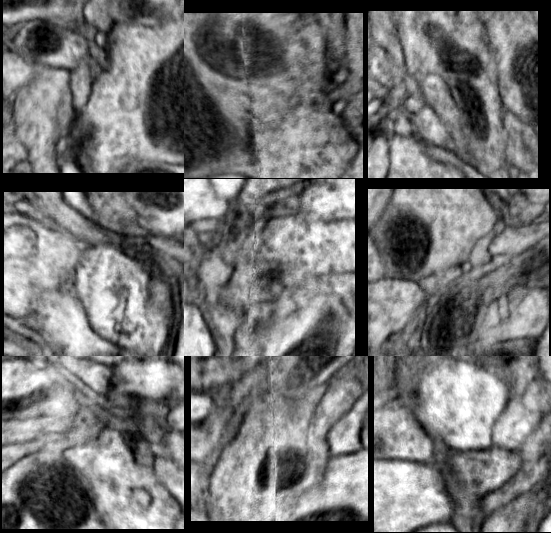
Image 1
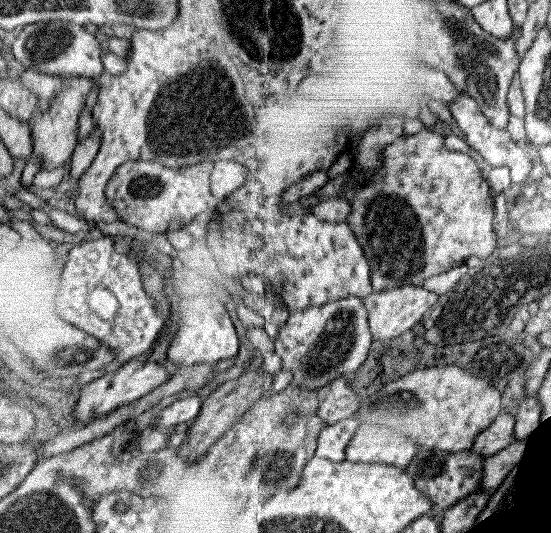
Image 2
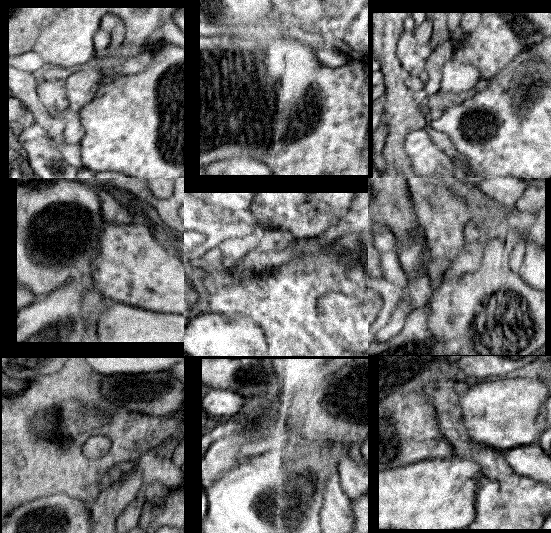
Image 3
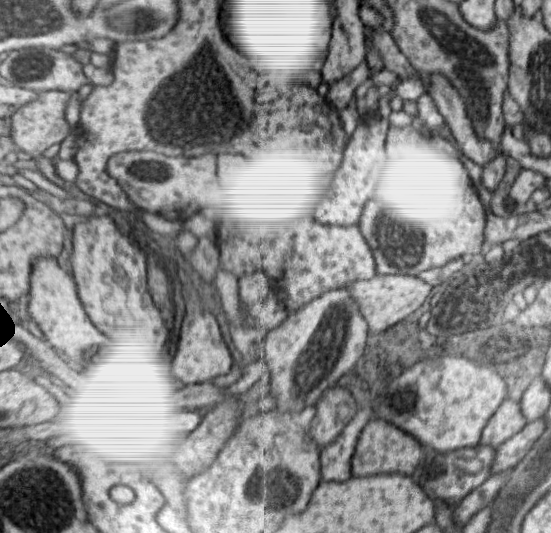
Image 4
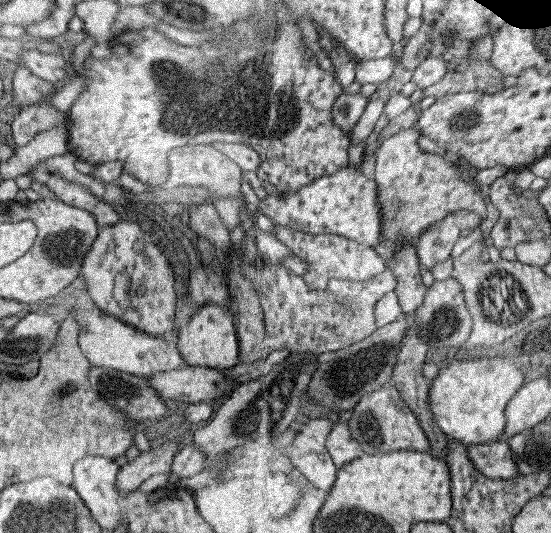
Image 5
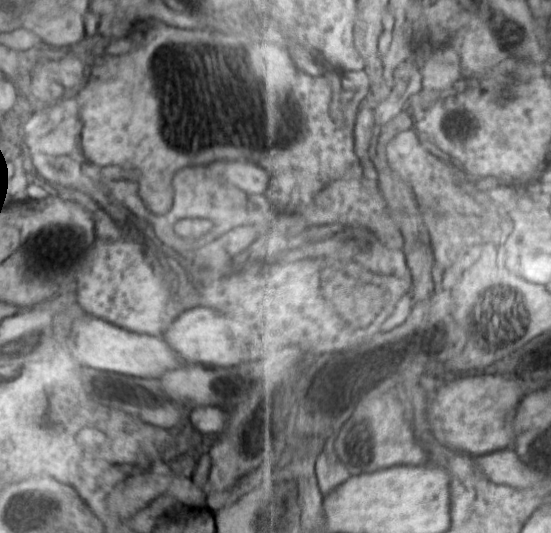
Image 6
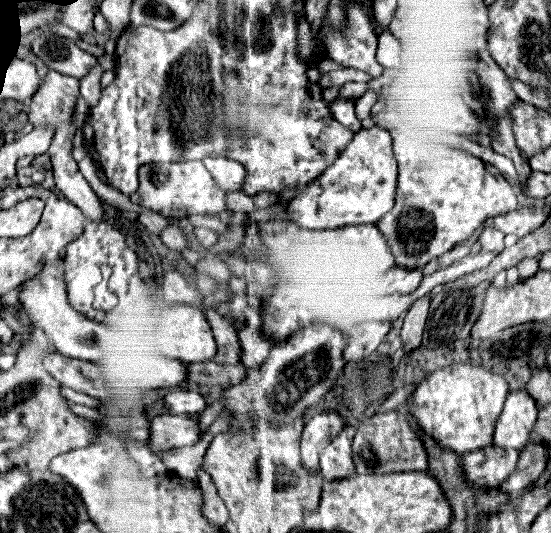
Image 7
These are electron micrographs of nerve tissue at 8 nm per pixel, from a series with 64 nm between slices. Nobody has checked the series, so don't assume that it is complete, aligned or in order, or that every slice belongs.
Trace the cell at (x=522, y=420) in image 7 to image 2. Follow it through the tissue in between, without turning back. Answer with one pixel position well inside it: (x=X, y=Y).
(x=497, y=437)

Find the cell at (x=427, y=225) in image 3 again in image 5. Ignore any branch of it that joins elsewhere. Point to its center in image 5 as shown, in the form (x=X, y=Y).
(x=435, y=246)

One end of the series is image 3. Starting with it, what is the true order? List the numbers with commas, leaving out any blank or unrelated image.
3, 6, 5, 7, 1, 4, 2

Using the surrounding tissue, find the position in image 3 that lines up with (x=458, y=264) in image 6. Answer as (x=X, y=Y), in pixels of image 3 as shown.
(x=459, y=266)

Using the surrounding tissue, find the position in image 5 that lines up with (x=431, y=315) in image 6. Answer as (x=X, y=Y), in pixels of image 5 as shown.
(x=425, y=307)

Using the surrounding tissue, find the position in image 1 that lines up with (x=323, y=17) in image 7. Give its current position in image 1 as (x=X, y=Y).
(x=339, y=28)

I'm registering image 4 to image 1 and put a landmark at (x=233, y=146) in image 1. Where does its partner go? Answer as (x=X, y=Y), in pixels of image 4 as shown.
(x=237, y=125)

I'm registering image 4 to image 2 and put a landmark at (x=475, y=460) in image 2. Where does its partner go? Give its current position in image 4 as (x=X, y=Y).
(x=477, y=456)

